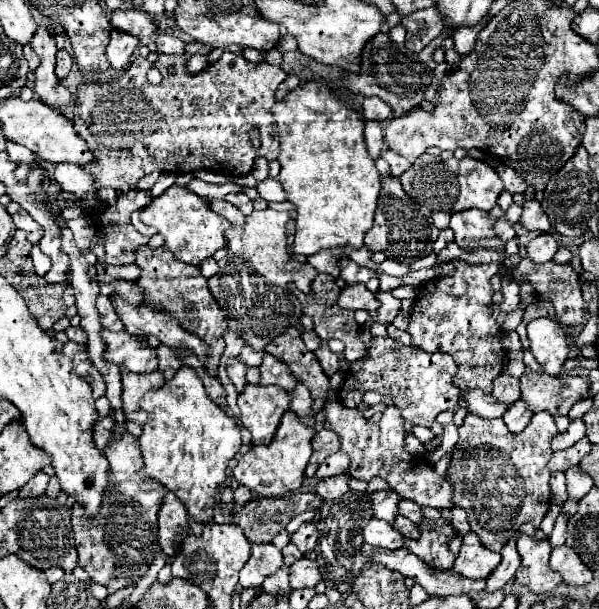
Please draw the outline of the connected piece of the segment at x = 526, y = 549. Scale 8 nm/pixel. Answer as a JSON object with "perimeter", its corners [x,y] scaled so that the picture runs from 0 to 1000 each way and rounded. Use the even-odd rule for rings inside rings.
{"perimeter":[[[870,878],[863,885],[863,905],[870,911],[870,931],[860,941],[860,957],[876,961],[886,974],[920,974],[940,951],[933,941],[920,938],[917,911],[920,898],[913,885],[890,885]]]}

